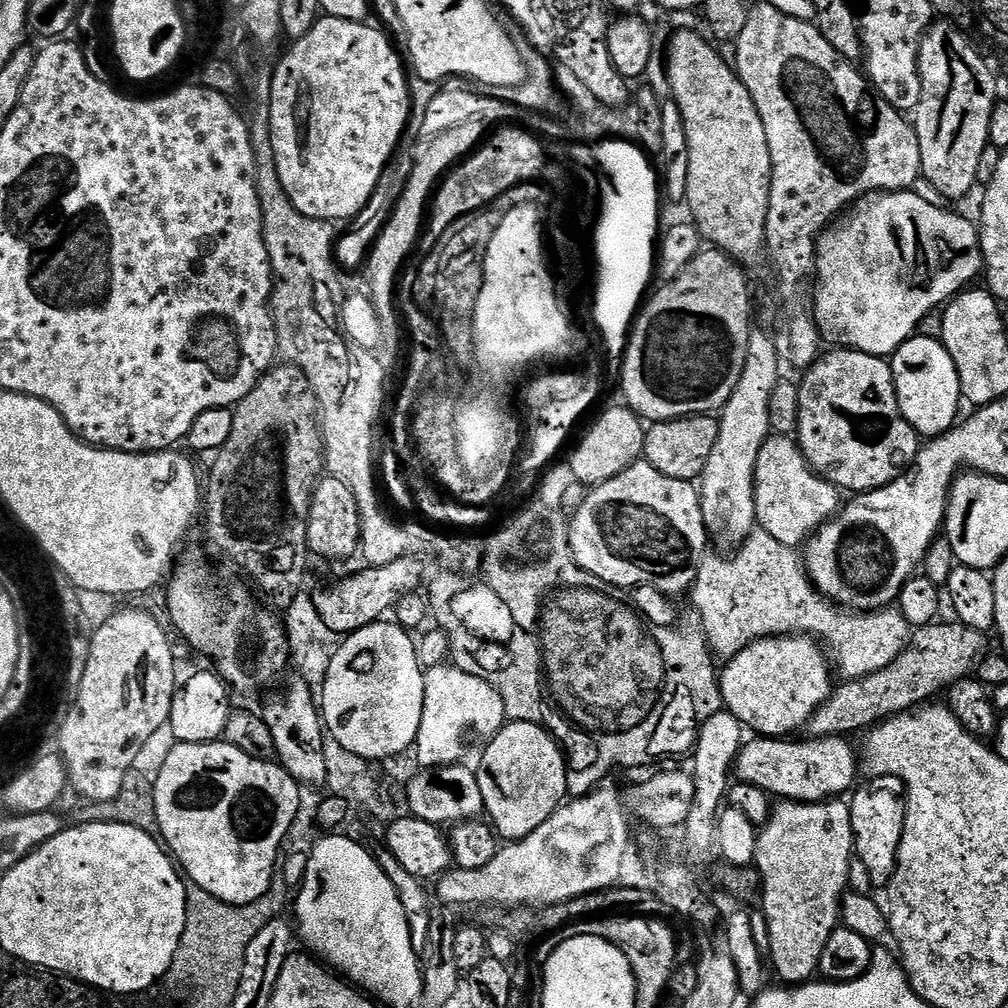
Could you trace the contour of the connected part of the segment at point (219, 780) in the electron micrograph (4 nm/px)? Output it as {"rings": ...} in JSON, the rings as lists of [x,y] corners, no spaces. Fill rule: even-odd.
{"rings":[[[178,742],[159,770],[153,790],[158,826],[167,851],[178,861],[183,875],[189,881],[192,879],[195,887],[206,890],[206,894],[214,894],[214,898],[227,904],[249,904],[262,898],[278,872],[276,859],[280,856],[280,843],[287,838],[300,812],[301,785],[279,763],[255,760],[250,754],[242,754],[242,750],[223,742]]]}

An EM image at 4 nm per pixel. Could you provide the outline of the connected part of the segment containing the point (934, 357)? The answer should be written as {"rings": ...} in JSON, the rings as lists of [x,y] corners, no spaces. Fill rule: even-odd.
{"rings":[[[913,335],[890,357],[892,377],[896,387],[896,406],[902,410],[906,422],[921,438],[935,438],[949,432],[957,423],[962,397],[958,370],[939,339]]]}

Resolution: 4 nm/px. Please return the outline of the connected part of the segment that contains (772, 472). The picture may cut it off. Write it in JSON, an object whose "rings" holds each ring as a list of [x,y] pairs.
{"rings":[[[769,435],[754,470],[754,506],[759,531],[778,538],[787,548],[799,549],[823,524],[842,507],[841,489],[822,480],[800,453],[799,443],[792,436]]]}

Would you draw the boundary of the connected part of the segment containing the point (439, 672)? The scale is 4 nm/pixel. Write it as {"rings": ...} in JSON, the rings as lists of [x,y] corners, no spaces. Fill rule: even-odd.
{"rings":[[[451,662],[427,669],[424,673],[422,726],[418,726],[414,745],[419,767],[427,770],[461,763],[465,759],[464,743],[471,732],[477,732],[483,738],[491,738],[505,723],[502,694],[498,694],[490,682],[474,674],[466,674]]]}

